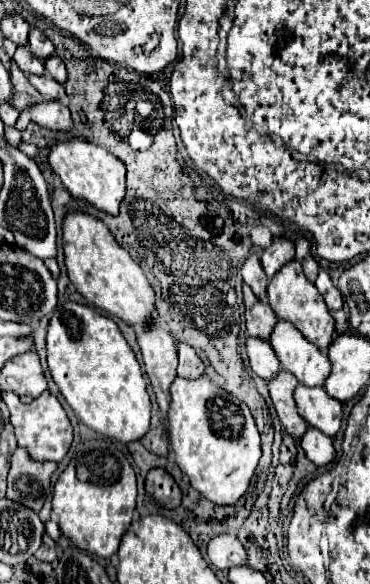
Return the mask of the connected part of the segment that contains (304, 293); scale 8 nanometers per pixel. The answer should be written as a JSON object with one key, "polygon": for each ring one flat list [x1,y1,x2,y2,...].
{"polygon":[[290,260,288,264,284,264,284,268,280,268,280,272,276,272,276,276,272,276,272,280,268,282,268,300,278,318,294,324,304,334,304,338,316,344,322,352,328,350,334,336,334,318,328,312,316,286,306,280,298,260]]}

